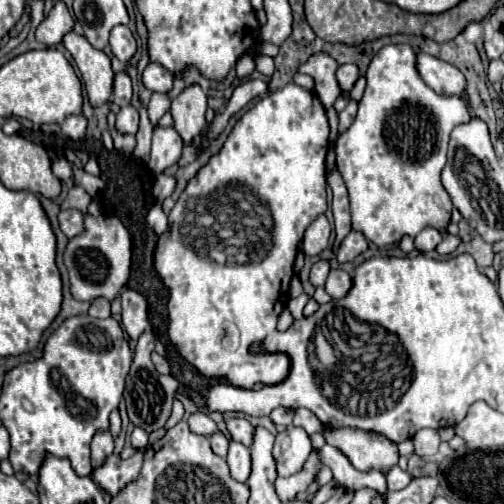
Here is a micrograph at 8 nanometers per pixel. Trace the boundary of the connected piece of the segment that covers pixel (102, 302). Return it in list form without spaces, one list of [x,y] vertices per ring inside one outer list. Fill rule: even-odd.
[[[94,299],[90,309],[88,309],[88,315],[92,317],[110,317],[110,301],[108,299]]]

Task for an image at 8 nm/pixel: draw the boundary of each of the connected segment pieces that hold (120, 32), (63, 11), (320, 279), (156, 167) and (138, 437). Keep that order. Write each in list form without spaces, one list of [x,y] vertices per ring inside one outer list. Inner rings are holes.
[[[116,25],[110,31],[110,49],[122,63],[128,63],[136,53],[136,41],[126,25]]]
[[[58,1],[52,11],[44,17],[44,21],[38,25],[36,29],[36,41],[52,47],[52,45],[58,45],[66,33],[68,27],[68,7]]]
[[[320,261],[320,263],[312,265],[312,271],[310,271],[308,281],[310,281],[314,287],[324,287],[326,277],[328,277],[328,271],[330,271],[330,265],[328,265],[326,261]]]
[[[156,127],[152,139],[152,155],[148,169],[152,173],[162,173],[166,167],[174,165],[182,155],[182,139],[174,127]]]
[[[136,427],[136,429],[132,431],[132,435],[130,435],[130,445],[132,445],[134,449],[144,449],[144,447],[148,445],[148,433],[146,433],[144,429]]]

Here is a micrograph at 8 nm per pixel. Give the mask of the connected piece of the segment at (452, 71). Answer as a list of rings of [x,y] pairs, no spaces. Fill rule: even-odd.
[[[418,53],[418,71],[428,87],[432,87],[438,95],[456,95],[464,97],[466,79],[462,71],[438,57]]]

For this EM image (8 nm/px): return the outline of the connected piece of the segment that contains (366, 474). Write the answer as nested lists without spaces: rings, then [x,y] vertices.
[[[322,447],[322,463],[332,469],[334,481],[346,489],[362,489],[362,487],[374,487],[380,493],[386,491],[386,479],[380,471],[356,471],[352,463],[334,447],[328,447],[330,451],[326,453],[326,447]]]

